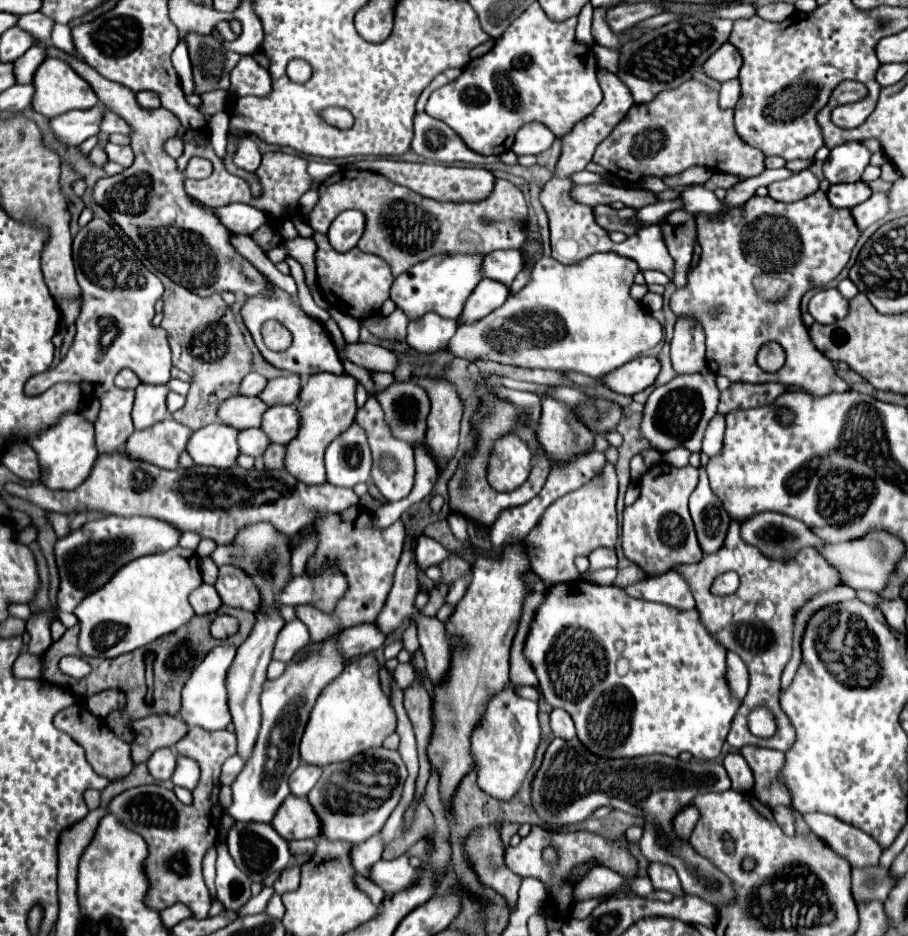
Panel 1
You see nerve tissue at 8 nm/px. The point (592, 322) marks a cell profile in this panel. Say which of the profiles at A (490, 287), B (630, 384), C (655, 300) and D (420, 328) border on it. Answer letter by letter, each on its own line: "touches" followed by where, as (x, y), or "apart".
A: touches (485, 315)
B: touches (623, 365)
C: touches (645, 308)
D: touches (451, 338)

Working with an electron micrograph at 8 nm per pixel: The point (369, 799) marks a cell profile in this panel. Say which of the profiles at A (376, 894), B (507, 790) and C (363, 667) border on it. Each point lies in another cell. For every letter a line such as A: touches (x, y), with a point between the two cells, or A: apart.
A: apart
B: apart
C: touches (340, 762)

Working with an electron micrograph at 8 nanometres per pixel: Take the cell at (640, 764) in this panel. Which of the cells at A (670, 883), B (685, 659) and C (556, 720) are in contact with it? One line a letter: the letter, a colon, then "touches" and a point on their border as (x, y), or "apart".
A: touches (675, 873)
B: touches (624, 757)
C: touches (565, 738)

